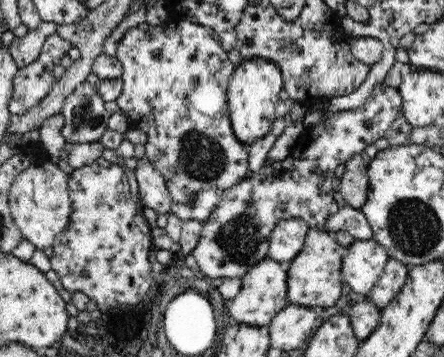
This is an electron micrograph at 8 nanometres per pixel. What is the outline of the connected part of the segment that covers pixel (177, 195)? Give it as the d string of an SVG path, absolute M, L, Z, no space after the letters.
M177 17L156 26L146 21L124 33L116 54L123 70L122 92L115 102L127 114L131 128L146 133L145 156L166 181L172 199L170 212L183 221L208 220L223 192L248 172L248 147L234 136L227 109L227 88L235 66L222 48L219 34L212 27Z

